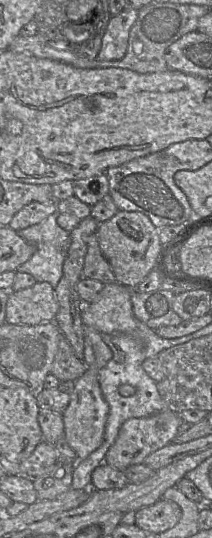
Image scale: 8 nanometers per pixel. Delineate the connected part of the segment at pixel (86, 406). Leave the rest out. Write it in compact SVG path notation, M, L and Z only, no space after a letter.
M84 325L84 335L90 341L95 361L87 365L84 374L75 380L75 387L70 394L70 401L62 413L64 422L64 437L70 447L75 451L78 460L84 460L98 447L104 439L106 421L109 414L109 405L105 400L98 381L98 374L113 357L111 349L102 340L102 334L97 330Z

